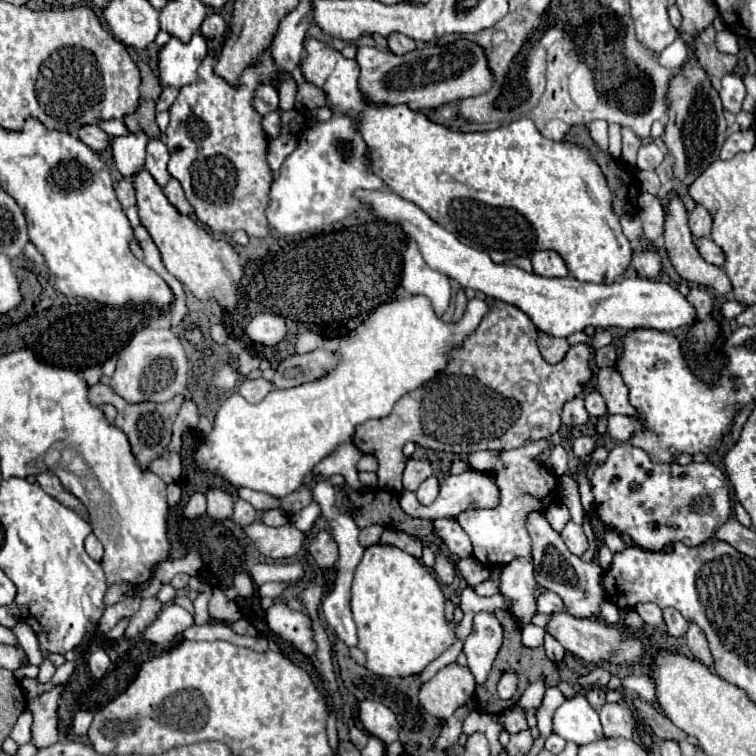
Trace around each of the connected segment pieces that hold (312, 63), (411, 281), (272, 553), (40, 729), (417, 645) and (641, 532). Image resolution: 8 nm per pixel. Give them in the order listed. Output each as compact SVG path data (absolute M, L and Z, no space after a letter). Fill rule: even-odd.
M316 39L304 41L304 53L306 53L306 57L304 57L302 63L300 63L302 75L304 75L312 85L316 85L316 87L320 87L320 89L324 89L324 91L328 93L330 109L332 109L332 111L344 111L344 113L348 113L348 115L360 119L360 131L362 131L362 135L364 135L364 141L366 141L368 147L372 149L372 153L370 153L370 157L374 159L372 171L374 171L374 173L376 173L376 175L378 175L378 177L380 177L396 195L400 195L402 199L406 199L406 201L414 203L416 207L420 207L432 221L436 221L440 227L444 227L446 231L450 231L452 235L456 235L464 245L488 253L490 259L492 259L494 263L506 263L506 261L512 261L512 259L516 259L516 257L532 257L532 253L536 253L536 251L552 249L552 251L556 251L556 253L564 259L564 263L566 263L566 267L568 267L568 271L570 271L570 275L572 275L574 279L578 279L578 281L588 281L588 283L614 283L620 275L626 273L626 269L630 267L634 249L632 249L630 241L626 239L626 235L622 233L620 219L618 219L618 215L616 215L614 209L612 209L612 191L608 189L606 177L604 177L602 169L598 167L598 163L594 161L594 157L588 153L588 149L584 149L584 147L580 147L580 145L576 145L576 143L570 143L570 141L560 141L560 143L556 143L556 141L550 141L550 139L542 137L540 131L536 129L534 121L528 119L528 117L522 117L522 119L518 119L518 121L512 121L512 123L508 123L508 125L502 125L502 127L498 127L498 129L494 129L494 131L484 131L484 133L460 133L460 131L450 131L450 129L446 129L444 125L432 123L424 113L412 111L412 109L408 109L406 105L394 105L394 107L390 107L390 105L370 105L368 101L364 101L364 97L362 97L360 91L358 91L356 79L358 79L358 75L360 75L360 67L356 67L356 61L354 61L354 59L344 59L338 51L330 49L328 45L324 45L324 43L316 41Z
M408 239L408 247L404 251L402 287L410 295L428 297L438 317L442 317L452 303L452 289L448 277L426 265L422 253L418 251L418 245L412 239Z
M254 521L252 525L244 527L244 531L256 543L260 553L274 559L296 555L304 543L304 533L292 525L266 527L264 523L260 525L258 521Z
M58 683L54 689L34 697L28 701L28 709L34 715L32 725L32 743L36 747L50 747L58 741L58 699L64 691L66 683ZM56 723L56 731L54 731Z
M372 545L366 549L352 583L352 613L358 627L358 647L366 653L366 669L380 677L418 675L456 641L458 623L446 621L444 617L444 593L440 583L434 579L430 569L398 547Z
M628 443L614 445L612 451L608 453L608 459L596 467L590 487L594 493L594 511L600 517L600 521L618 531L620 535L630 535L632 541L646 549L646 551L662 551L670 543L684 543L690 547L704 545L714 539L716 529L720 529L730 513L732 513L732 501L730 501L730 491L724 473L712 465L712 463L690 463L686 467L672 463L672 465L662 465L662 463L652 463L644 451L638 447L628 447Z

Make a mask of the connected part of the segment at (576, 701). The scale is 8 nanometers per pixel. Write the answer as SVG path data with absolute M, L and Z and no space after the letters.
M582 695L566 699L554 713L554 733L562 739L580 745L604 739L598 713L588 705Z

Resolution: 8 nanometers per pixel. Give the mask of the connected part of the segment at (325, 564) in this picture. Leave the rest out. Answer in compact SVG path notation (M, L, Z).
M320 531L314 541L310 543L310 555L312 559L316 561L316 565L320 569L328 569L328 567L334 567L336 559L338 559L338 547L336 547L336 541L326 533L326 531Z

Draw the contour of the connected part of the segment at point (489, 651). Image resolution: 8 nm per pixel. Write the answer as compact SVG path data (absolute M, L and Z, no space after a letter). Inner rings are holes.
M486 611L476 613L472 633L464 641L468 669L472 671L476 685L482 685L486 681L500 645L502 645L502 627L494 617L494 613Z

